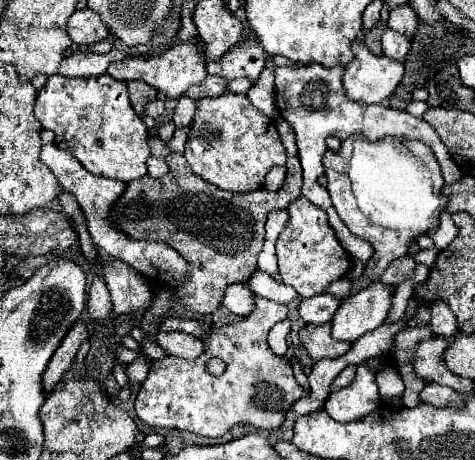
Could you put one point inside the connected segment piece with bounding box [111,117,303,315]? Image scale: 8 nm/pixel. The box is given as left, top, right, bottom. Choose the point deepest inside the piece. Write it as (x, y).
(219, 233)

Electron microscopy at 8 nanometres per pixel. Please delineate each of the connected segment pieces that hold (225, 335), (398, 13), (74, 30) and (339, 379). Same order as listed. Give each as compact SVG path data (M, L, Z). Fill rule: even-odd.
M253 295L253 303L255 309L243 321L215 329L203 339L207 347L205 355L193 361L171 355L153 361L135 399L137 417L145 425L191 431L203 437L221 437L237 423L255 425L257 429L277 429L291 405L309 395L309 389L303 389L295 381L289 361L277 357L267 345L267 333L277 321L287 317L287 305L273 303L259 295ZM211 357L225 361L225 371L219 377L207 371Z
M405 3L405 5L391 9L387 23L389 23L389 29L395 29L399 33L409 33L409 37L413 37L415 21L417 21L417 15L415 15L413 7L409 3Z
M77 9L67 23L67 31L73 43L91 45L109 37L109 29L101 23L101 17L91 9Z
M347 365L347 367L335 377L335 381L331 383L331 393L339 391L339 389L343 389L343 387L347 387L347 385L351 385L353 377L355 377L355 365Z

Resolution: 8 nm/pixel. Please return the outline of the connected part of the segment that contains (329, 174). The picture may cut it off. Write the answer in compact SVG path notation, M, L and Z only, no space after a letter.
M361 133L351 135L343 141L339 151L331 151L327 149L327 153L323 155L323 165L325 165L325 177L327 177L327 191L331 195L331 201L339 213L339 217L343 219L343 223L349 227L349 231L365 241L369 241L375 249L377 259L371 259L367 263L367 271L365 277L355 281L355 289L353 293L357 293L359 289L371 285L375 279L379 279L379 275L383 273L383 269L387 269L387 265L393 259L403 257L409 251L409 245L413 241L417 241L419 235L429 233L431 229L439 227L439 215L441 211L447 207L449 197L443 195L443 173L441 167L431 151L429 145L419 143L419 141L407 141L407 139L381 139L381 141L369 141L367 137L363 137Z

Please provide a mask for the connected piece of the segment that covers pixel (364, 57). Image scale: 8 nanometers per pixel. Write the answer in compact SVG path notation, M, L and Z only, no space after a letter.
M353 41L351 49L355 59L343 75L347 97L363 103L383 103L399 85L405 63L385 55L373 55L361 41Z

